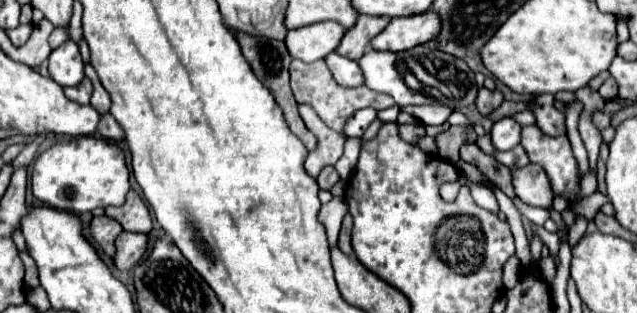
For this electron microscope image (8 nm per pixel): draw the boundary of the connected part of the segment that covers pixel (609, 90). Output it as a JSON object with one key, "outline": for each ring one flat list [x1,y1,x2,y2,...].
{"outline":[[609,77,598,90,605,101,613,100,618,96,618,84,614,78]]}

